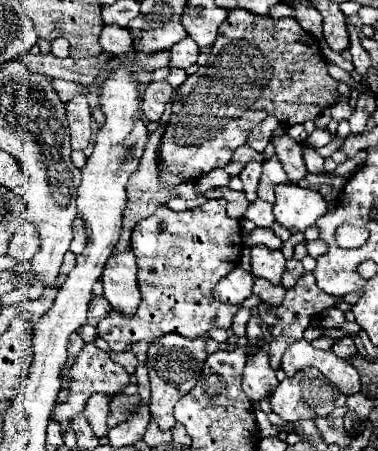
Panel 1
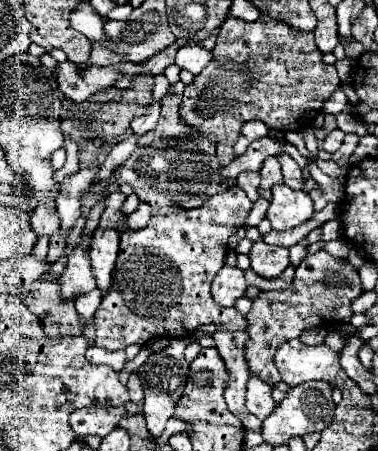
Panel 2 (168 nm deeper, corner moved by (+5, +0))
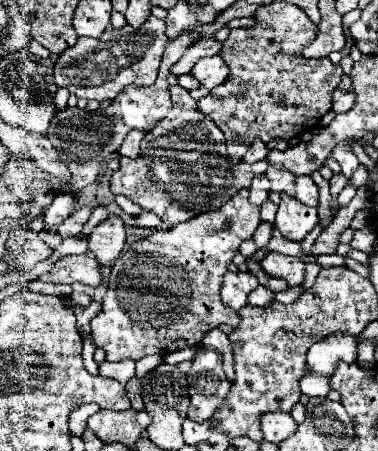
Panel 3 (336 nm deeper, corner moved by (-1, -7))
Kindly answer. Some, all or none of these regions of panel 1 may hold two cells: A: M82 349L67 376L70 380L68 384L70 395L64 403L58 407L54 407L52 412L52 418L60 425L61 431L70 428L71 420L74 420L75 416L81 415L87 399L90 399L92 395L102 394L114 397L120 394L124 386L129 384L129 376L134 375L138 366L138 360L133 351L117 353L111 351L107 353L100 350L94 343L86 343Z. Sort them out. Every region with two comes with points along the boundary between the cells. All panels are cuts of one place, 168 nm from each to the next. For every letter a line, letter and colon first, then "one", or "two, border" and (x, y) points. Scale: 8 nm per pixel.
A: two, border (110, 353), (109, 355), (130, 374)

